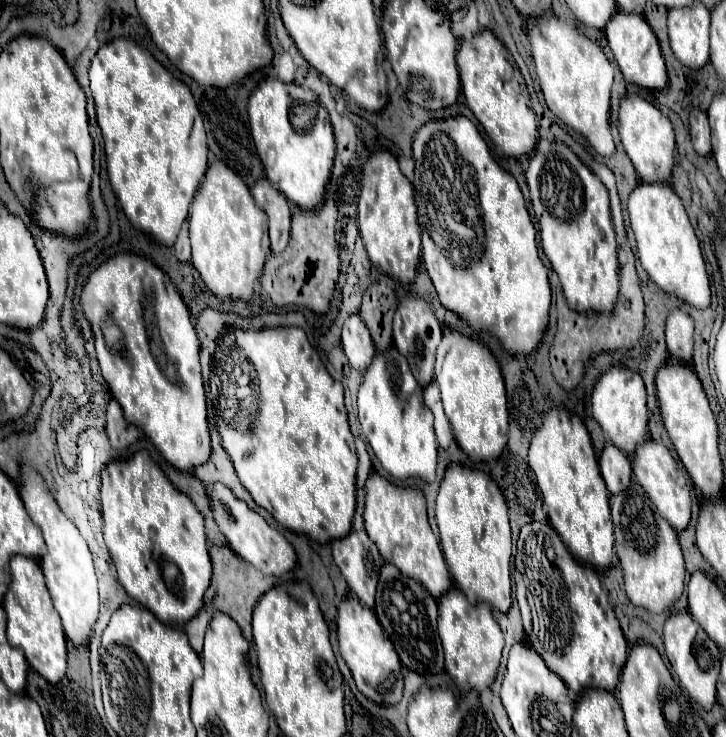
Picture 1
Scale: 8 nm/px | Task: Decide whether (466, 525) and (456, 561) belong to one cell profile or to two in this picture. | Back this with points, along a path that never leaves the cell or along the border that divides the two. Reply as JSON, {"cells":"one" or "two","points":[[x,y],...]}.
{"cells":"one","points":[[468,545]]}

